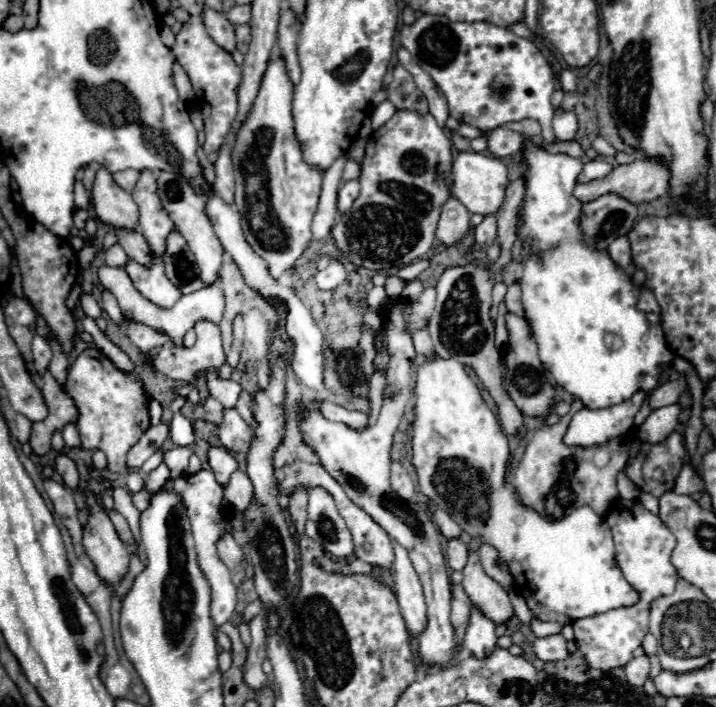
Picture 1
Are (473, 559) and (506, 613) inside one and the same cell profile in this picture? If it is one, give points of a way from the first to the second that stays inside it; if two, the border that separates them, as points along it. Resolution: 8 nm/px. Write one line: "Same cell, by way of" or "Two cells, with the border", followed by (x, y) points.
Same cell, by way of (471, 567)

